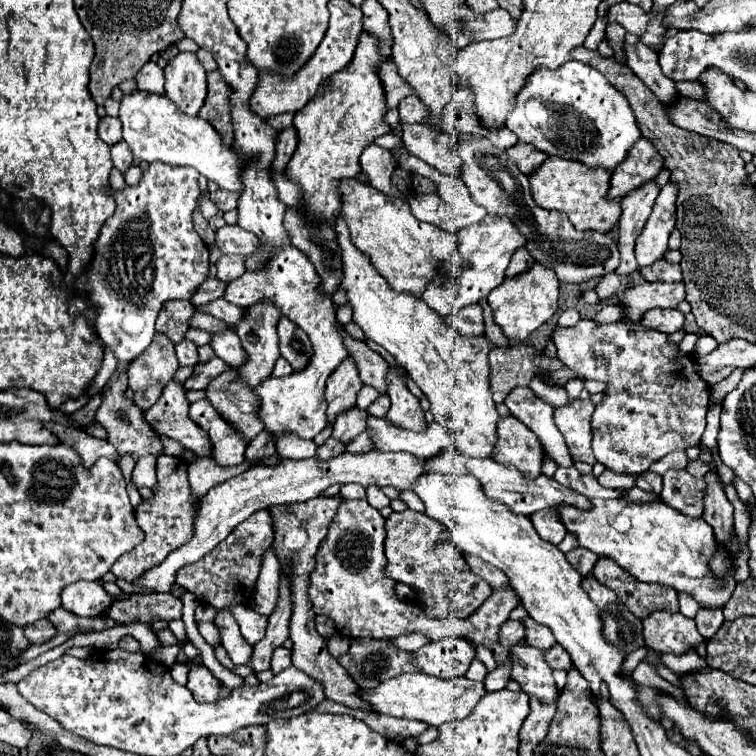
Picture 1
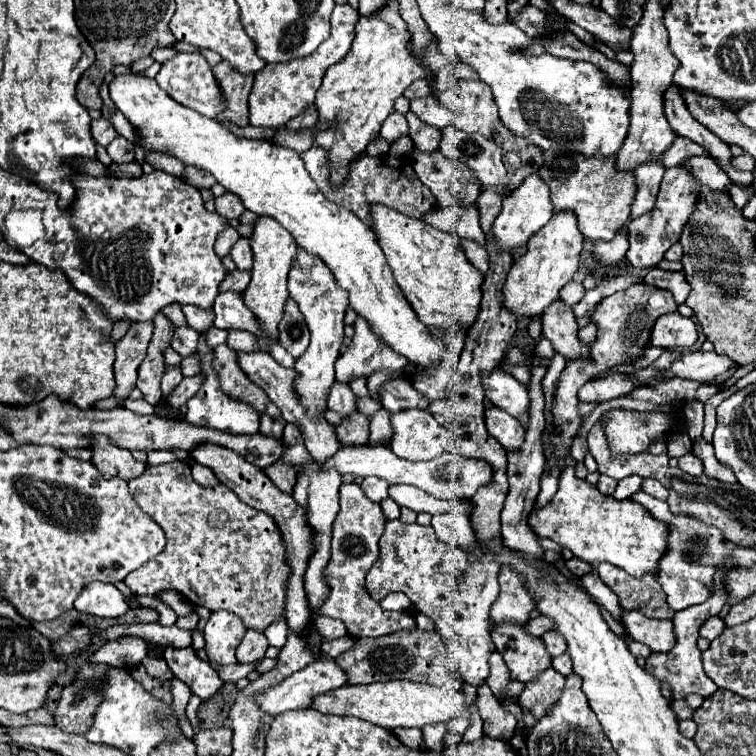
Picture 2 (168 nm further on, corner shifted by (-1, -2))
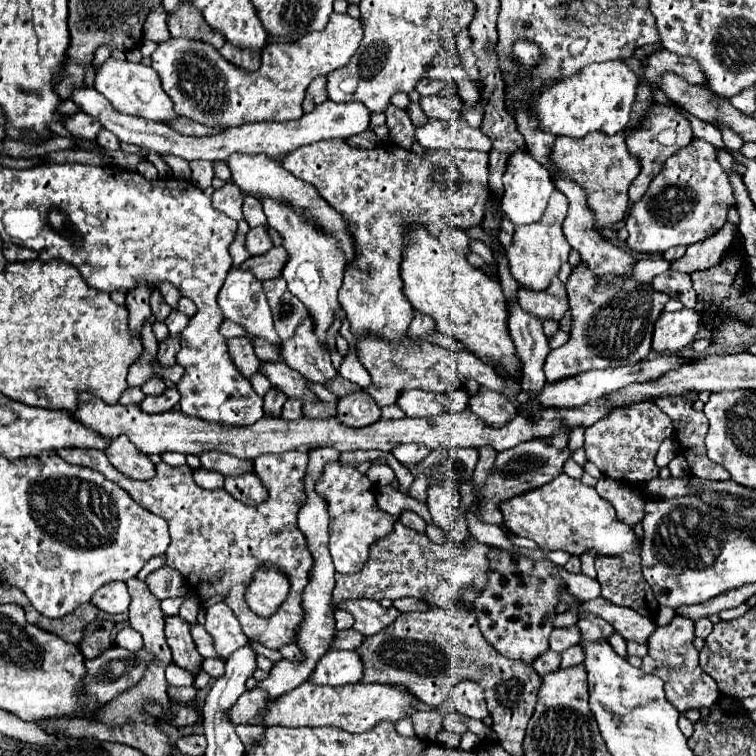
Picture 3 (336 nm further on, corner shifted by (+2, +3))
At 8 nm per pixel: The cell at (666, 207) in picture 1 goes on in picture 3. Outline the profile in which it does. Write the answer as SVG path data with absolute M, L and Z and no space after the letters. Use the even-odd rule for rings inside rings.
M694 138L686 148L678 150L666 160L662 172L650 182L646 194L636 204L632 204L626 220L626 228L630 232L628 248L634 254L662 254L672 246L690 246L690 244L702 242L708 236L722 230L722 226L728 220L728 208L732 206L734 206L732 186L726 170L722 170L718 162L716 148L704 140Z

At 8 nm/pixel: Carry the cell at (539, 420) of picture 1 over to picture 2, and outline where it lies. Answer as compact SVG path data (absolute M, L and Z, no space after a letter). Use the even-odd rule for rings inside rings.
M497 367L491 371L489 377L485 377L483 385L485 385L485 395L495 407L507 411L517 419L529 417L529 405L531 405L529 391L515 377L503 373Z

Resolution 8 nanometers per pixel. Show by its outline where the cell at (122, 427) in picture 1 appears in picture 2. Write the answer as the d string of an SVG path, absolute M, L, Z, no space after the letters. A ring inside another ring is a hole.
M135 323L129 327L125 337L115 345L115 399L119 401L117 407L125 407L131 389L137 381L137 369L147 355L147 345L151 341L153 323Z

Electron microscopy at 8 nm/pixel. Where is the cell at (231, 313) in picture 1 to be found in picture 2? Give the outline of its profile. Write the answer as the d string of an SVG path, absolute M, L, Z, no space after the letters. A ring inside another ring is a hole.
M185 305L183 313L187 317L189 327L193 327L199 333L203 333L213 325L213 309L199 309L195 305Z

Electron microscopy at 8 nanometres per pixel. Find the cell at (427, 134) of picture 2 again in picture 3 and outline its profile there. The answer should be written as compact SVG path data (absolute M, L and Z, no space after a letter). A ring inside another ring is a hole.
M410 102L410 106L406 108L406 112L408 112L408 116L410 116L410 120L412 120L414 126L422 126L424 122L428 122L428 116L422 112L420 104L416 104L416 102Z

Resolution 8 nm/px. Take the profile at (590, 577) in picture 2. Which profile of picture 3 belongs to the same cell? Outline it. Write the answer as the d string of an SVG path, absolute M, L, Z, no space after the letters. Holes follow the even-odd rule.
M588 550L586 554L580 556L580 562L582 562L582 574L586 574L586 576L590 576L590 578L596 578L594 558L596 558L596 552L594 552L594 550Z

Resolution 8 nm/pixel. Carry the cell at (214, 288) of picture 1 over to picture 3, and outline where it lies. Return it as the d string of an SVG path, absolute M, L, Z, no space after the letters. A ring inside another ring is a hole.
M274 246L272 250L268 250L266 254L260 256L252 256L248 258L242 268L250 270L256 278L260 280L268 280L274 276L280 276L282 266L286 264L286 252L282 250L282 246Z

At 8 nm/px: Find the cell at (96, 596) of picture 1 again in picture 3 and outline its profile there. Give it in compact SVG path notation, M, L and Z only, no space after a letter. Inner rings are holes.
M110 582L106 586L102 586L94 598L92 604L108 614L118 614L118 612L128 612L130 606L130 594L126 584L122 582Z

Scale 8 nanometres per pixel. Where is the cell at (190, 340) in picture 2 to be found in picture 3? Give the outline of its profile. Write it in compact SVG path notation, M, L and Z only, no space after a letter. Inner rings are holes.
M172 310L164 322L166 322L166 326L168 326L170 334L180 334L180 332L188 326L190 318L188 318L186 314L182 314L180 310Z

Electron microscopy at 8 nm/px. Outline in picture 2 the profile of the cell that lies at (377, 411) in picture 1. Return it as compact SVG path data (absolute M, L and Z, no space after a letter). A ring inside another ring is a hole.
M367 397L367 399L357 399L357 409L359 409L363 415L371 417L371 415L375 415L379 409L383 409L383 405L381 405L377 399Z

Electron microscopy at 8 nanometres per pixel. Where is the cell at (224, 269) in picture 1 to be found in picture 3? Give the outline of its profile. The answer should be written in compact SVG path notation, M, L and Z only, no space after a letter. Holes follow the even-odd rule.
M256 226L248 232L246 236L246 248L252 256L258 256L258 254L264 254L272 248L272 240L268 236L268 226Z

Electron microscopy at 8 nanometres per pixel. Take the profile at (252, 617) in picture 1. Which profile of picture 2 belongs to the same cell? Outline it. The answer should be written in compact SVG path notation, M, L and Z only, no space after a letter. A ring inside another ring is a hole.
M247 631L241 645L237 647L237 661L239 663L259 661L265 657L267 647L269 647L269 641L265 639L263 631Z

